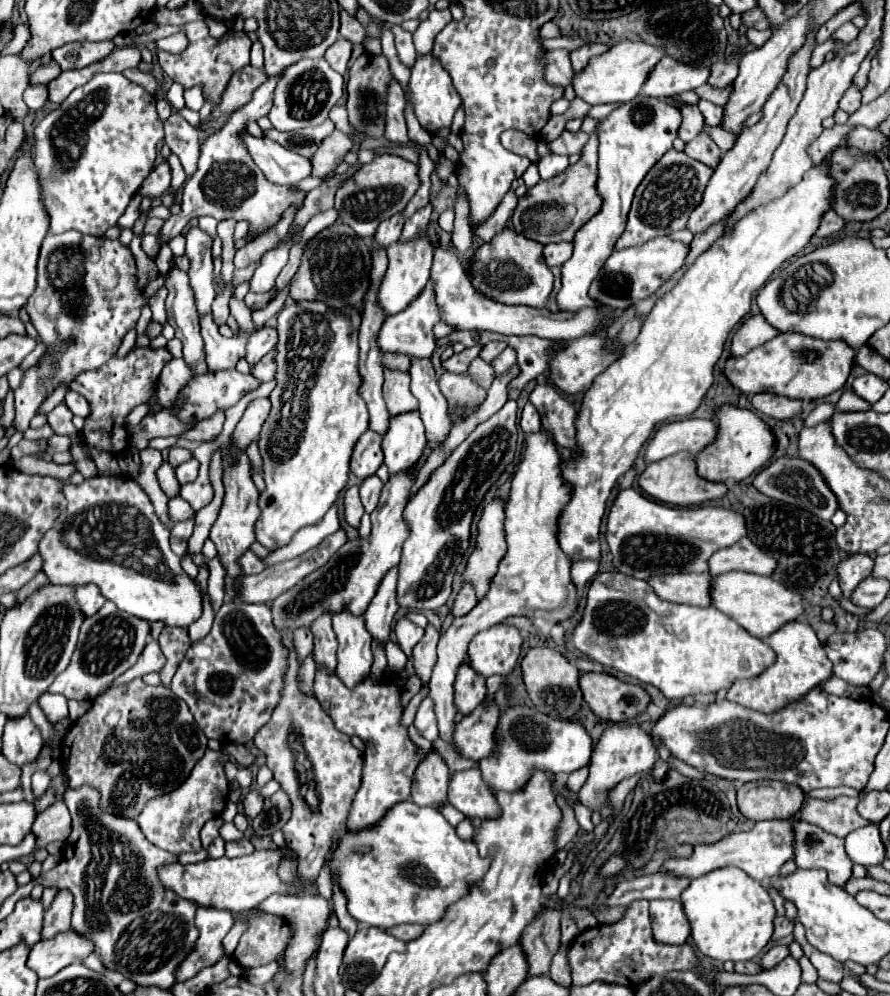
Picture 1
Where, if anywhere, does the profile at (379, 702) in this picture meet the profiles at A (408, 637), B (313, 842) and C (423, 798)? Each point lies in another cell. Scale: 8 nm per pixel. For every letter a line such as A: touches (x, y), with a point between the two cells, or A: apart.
A: apart
B: touches (355, 794)
C: touches (412, 778)

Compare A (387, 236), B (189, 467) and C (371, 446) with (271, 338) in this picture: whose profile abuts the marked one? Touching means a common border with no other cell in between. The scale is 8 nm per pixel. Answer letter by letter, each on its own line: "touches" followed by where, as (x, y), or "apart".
A: apart
B: apart
C: apart

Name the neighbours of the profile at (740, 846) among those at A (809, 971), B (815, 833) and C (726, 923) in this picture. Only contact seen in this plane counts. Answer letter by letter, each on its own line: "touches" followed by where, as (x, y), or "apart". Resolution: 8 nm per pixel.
A: apart
B: touches (795, 837)
C: touches (726, 867)

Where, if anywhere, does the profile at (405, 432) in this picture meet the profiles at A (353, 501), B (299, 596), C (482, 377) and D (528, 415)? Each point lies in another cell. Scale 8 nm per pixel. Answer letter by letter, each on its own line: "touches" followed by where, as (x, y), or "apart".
A: apart
B: touches (399, 475)
C: apart
D: apart

